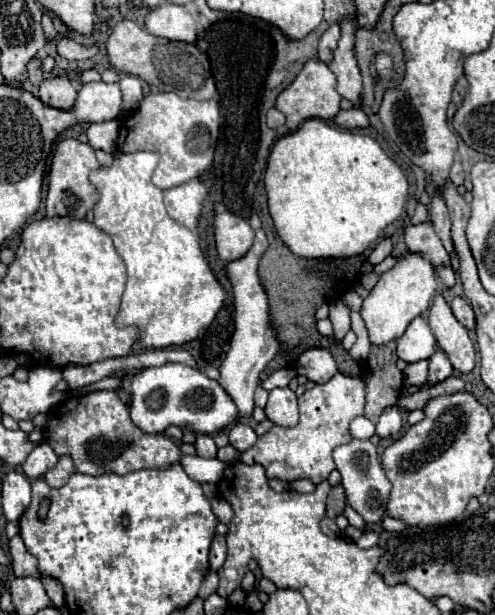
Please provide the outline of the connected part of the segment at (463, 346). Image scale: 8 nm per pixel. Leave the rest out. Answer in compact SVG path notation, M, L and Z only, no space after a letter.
M435 296L429 308L429 326L437 338L439 348L451 360L457 372L471 372L475 366L475 348L465 326L457 322L451 306L443 296Z

